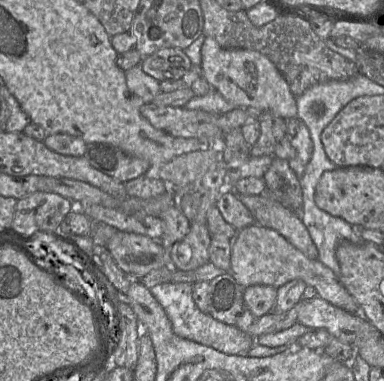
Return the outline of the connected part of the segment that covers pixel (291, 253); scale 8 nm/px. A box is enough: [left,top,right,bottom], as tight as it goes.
[229,224,360,314]

